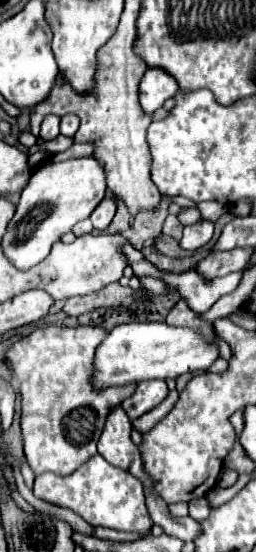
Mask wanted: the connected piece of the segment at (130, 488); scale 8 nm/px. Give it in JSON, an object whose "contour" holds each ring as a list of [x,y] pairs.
{"contour":[[[101,454],[91,456],[83,466],[79,466],[79,470],[75,470],[69,476],[39,474],[35,478],[33,492],[41,500],[49,500],[77,512],[91,526],[107,526],[121,532],[141,532],[141,534],[147,534],[153,526],[145,506],[143,484],[129,472],[107,464],[101,458]]]}

